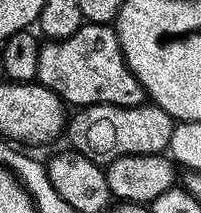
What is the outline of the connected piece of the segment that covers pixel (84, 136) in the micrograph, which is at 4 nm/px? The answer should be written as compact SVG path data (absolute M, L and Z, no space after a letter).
M152 102L135 106L86 104L74 112L77 113L74 116L72 113L67 120L68 147L102 166L124 156L162 155L171 142L171 130L175 123L173 116L167 114L167 110Z

